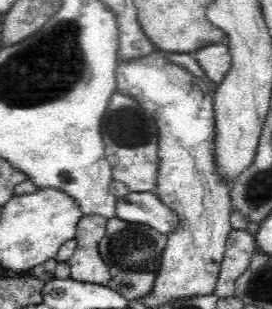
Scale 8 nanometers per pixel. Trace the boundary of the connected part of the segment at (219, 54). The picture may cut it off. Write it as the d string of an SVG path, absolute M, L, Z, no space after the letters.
M227 42L207 45L193 54L199 67L203 69L205 78L218 85L229 72L232 65L232 56Z

